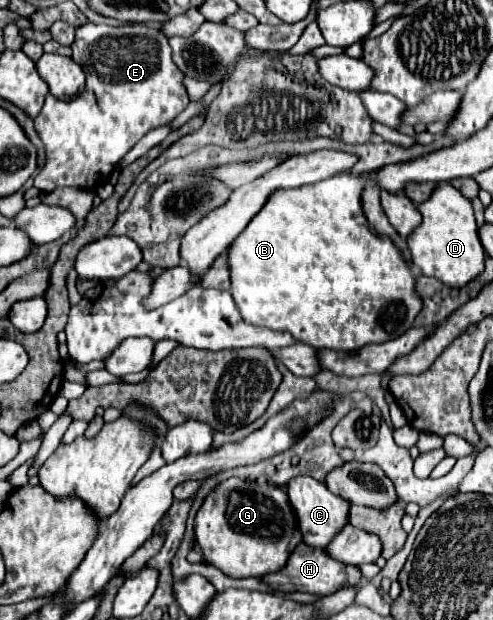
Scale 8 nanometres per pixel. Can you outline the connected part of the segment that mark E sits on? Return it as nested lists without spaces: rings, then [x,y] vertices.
[[[85,24],[77,28],[75,42],[71,46],[73,60],[83,68],[87,76],[85,90],[73,100],[45,98],[45,104],[35,118],[35,128],[45,144],[47,162],[35,178],[35,188],[41,192],[53,192],[59,186],[75,186],[95,190],[103,186],[117,166],[117,162],[151,130],[169,124],[189,104],[185,86],[181,86],[181,70],[173,66],[171,48],[167,36],[161,30],[153,30],[145,24],[123,24],[123,26],[97,26]]]

